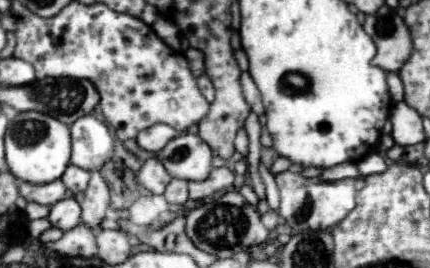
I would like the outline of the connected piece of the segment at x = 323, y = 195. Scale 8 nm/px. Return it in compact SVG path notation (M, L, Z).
M283 172L283 174L277 174L275 180L281 192L279 216L285 218L287 226L293 232L333 228L355 208L355 196L357 196L355 178L345 178L337 182L321 182L319 178L303 178L301 174Z

